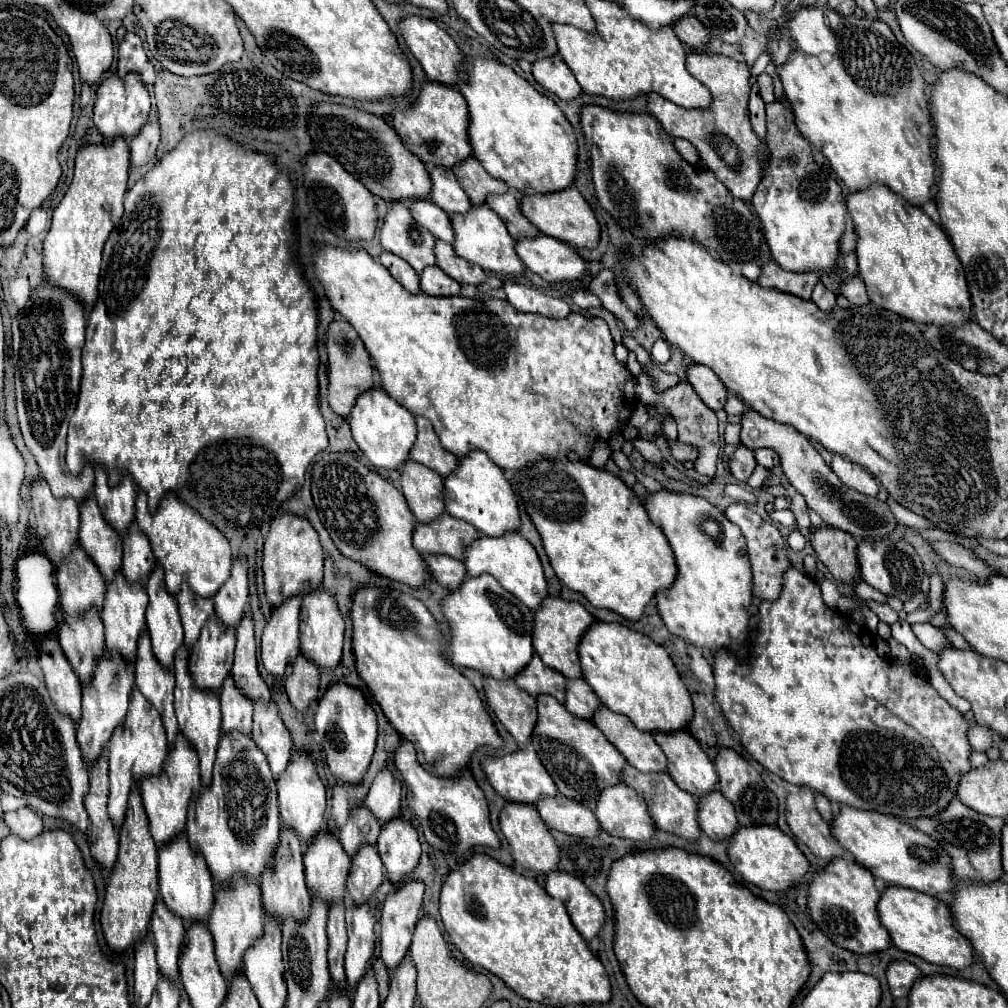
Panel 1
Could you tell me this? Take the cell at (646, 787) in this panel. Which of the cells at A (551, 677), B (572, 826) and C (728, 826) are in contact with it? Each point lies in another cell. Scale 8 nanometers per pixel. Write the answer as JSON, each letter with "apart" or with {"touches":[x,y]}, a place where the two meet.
{"A":"apart","B":"apart","C":{"touches":[697,817]}}

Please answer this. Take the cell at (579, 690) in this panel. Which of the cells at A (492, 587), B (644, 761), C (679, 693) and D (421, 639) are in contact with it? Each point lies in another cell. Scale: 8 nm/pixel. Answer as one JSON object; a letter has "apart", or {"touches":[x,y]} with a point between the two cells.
{"A":"apart","B":{"touches":[595,711]},"C":{"touches":[592,689]},"D":"apart"}

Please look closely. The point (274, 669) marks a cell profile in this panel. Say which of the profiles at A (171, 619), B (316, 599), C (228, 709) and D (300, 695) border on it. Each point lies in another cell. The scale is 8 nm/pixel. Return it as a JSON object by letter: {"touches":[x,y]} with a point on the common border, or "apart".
{"A":"apart","B":{"touches":[298,626]},"C":"apart","D":{"touches":[288,664]}}

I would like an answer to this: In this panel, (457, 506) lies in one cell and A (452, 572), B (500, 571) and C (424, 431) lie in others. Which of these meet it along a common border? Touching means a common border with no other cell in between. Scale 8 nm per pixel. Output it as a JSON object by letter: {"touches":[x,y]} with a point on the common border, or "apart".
{"A":"apart","B":{"touches":[500,534]},"C":{"touches":[453,469]}}

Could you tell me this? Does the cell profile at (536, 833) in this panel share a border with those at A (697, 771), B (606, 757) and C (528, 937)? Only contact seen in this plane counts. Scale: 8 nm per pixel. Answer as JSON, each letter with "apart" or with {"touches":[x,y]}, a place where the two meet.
{"A":"apart","B":"apart","C":{"touches":[521,870]}}

